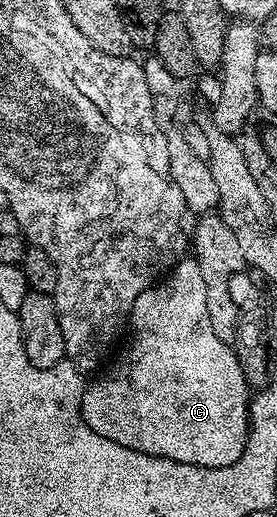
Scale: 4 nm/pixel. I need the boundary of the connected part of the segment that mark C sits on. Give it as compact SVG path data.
M179 257L165 277L136 296L130 309L128 334L129 330L130 343L123 348L122 355L99 378L85 383L82 418L88 428L124 448L196 464L200 468L236 464L250 437L252 388L244 380L233 345L212 332L212 320L208 320L208 288L204 288L204 276L195 258Z

